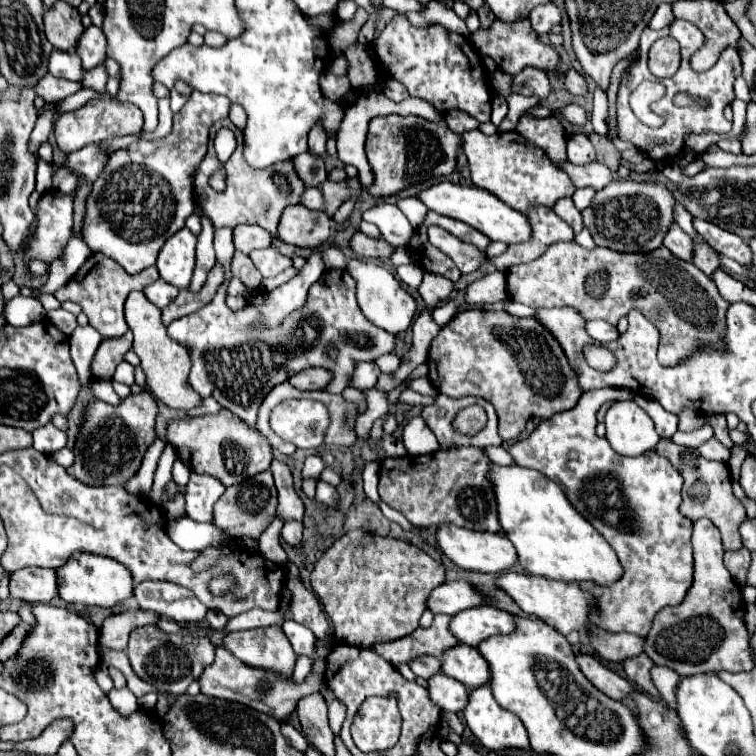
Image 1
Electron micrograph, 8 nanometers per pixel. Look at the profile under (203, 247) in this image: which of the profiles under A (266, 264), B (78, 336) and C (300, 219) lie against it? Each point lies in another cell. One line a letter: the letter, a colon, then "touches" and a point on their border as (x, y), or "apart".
A: apart
B: apart
C: apart

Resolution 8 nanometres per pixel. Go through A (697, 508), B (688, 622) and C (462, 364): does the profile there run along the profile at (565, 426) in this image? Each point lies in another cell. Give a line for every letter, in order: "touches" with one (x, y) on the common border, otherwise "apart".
A: touches (681, 486)
B: touches (687, 590)
C: touches (563, 410)

